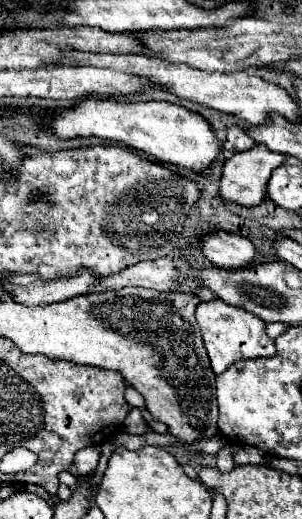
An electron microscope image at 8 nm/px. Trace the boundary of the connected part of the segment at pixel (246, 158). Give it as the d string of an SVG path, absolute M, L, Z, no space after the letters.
M253 146L247 152L237 152L233 154L233 158L229 158L223 164L223 174L221 174L221 184L219 184L219 196L225 202L233 202L239 206L257 206L263 202L265 192L267 192L267 180L271 176L271 172L283 162L283 154L275 154L269 152L265 146Z

